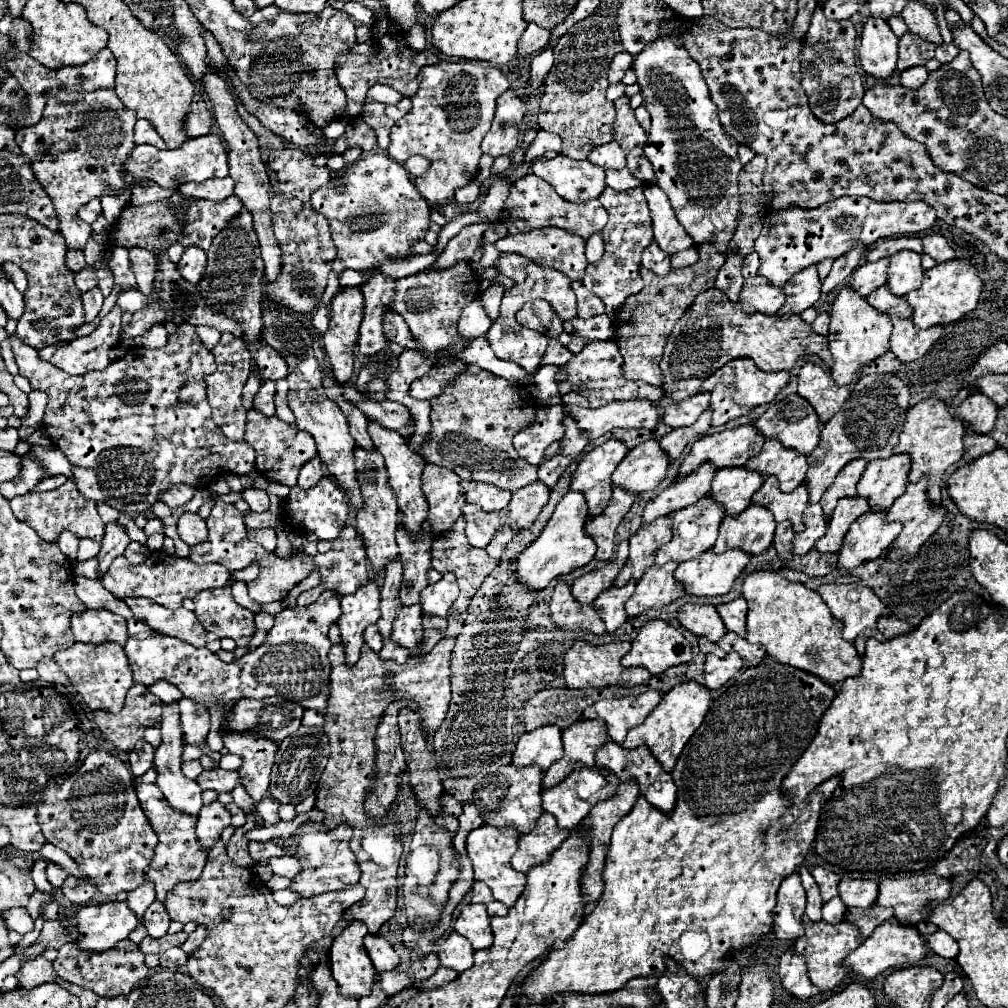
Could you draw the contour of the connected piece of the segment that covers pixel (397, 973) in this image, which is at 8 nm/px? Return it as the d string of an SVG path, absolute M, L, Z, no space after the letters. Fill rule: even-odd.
M390 970L390 972L380 972L376 974L376 984L388 994L388 996L394 996L398 994L400 990L408 988L414 984L412 976L404 970Z

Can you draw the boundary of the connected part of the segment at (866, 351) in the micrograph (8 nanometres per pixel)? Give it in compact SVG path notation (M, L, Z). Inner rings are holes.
M844 286L830 310L832 322L830 322L830 332L828 332L828 342L830 342L830 352L834 358L832 364L832 378L836 380L836 384L854 384L858 382L858 372L860 368L882 356L886 350L890 350L888 338L892 332L892 324L890 324L890 316L886 312L876 312L874 306L868 304L868 300L864 296L860 296L854 288Z

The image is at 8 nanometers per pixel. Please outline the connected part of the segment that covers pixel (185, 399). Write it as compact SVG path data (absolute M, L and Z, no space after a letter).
M184 322L176 336L168 338L168 344L160 350L132 348L120 360L110 362L102 372L88 372L84 376L68 376L60 368L44 362L38 350L20 342L18 334L10 338L12 352L20 374L26 376L36 390L48 394L48 406L44 412L44 428L64 456L70 460L72 474L80 494L84 498L106 502L112 508L134 516L136 508L152 508L160 494L176 484L188 484L194 488L212 482L220 474L248 474L254 468L254 452L246 442L228 440L210 418L208 400L204 396L204 376L216 370L212 352L194 334L194 326Z

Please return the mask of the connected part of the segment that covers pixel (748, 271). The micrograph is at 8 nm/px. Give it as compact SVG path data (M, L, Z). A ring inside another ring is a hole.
M752 252L746 260L744 260L744 266L742 266L742 276L744 278L754 278L758 274L758 268L760 268L760 258L756 252Z

